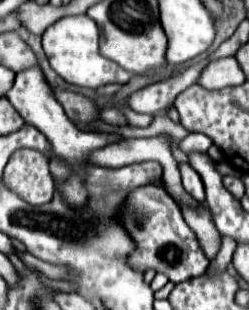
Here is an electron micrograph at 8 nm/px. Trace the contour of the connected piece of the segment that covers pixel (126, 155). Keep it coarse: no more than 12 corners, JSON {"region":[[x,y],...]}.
{"region":[[167,135],[121,139],[89,153],[101,167],[157,161],[163,187],[181,205],[199,207],[181,185]]}

